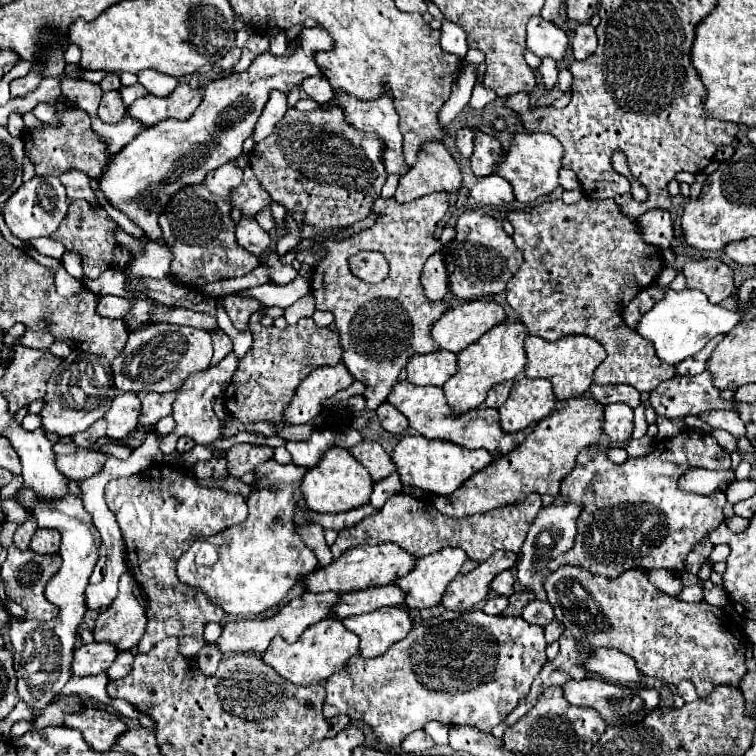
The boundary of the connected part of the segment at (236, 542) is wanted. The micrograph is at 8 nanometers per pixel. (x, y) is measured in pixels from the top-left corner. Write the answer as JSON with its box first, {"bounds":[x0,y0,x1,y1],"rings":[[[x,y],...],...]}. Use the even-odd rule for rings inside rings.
{"bounds":[178,460,318,616],"rings":[[[268,460],[262,466],[258,466],[254,470],[256,480],[252,484],[256,490],[252,490],[252,494],[248,496],[248,506],[250,506],[248,518],[240,526],[228,528],[212,538],[196,540],[190,546],[190,550],[182,554],[178,562],[180,582],[202,588],[212,598],[212,602],[224,608],[226,614],[252,616],[252,614],[262,614],[264,610],[276,606],[298,580],[314,572],[318,566],[316,554],[304,544],[302,536],[298,534],[298,526],[294,522],[294,512],[298,508],[298,496],[302,496],[300,484],[302,484],[304,474],[306,474],[304,466],[278,464],[276,460]]]}

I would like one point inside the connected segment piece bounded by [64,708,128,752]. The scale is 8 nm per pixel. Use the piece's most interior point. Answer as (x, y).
(100, 728)

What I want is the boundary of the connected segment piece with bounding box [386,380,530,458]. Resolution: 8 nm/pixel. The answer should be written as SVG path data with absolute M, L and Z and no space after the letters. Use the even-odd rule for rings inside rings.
M408 380L396 382L396 386L392 386L386 402L392 404L394 408L398 408L408 418L410 428L416 430L420 436L424 436L428 440L448 440L462 448L486 448L494 458L502 458L502 456L510 454L530 434L530 428L522 430L520 434L502 432L498 410L494 410L494 408L476 408L460 418L452 418L452 410L448 410L448 404L444 402L444 392L438 386L414 386Z

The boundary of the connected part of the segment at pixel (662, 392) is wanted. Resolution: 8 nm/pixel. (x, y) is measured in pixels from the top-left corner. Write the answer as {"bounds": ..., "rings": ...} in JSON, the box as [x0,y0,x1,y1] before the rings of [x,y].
{"bounds":[650,372,734,418],"rings":[[[702,372],[696,376],[676,376],[662,382],[650,392],[650,404],[656,414],[666,418],[698,416],[708,410],[732,410],[734,400],[720,398],[720,390],[712,386],[712,374]]]}

